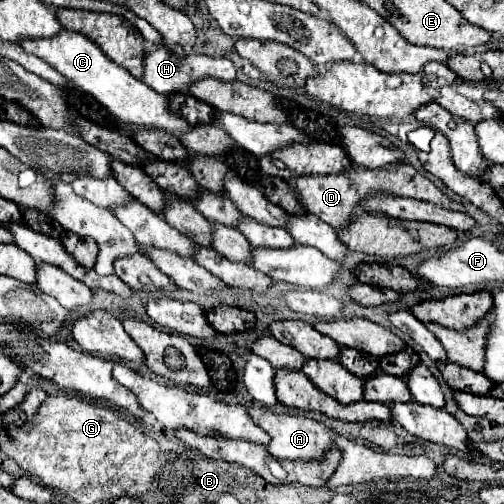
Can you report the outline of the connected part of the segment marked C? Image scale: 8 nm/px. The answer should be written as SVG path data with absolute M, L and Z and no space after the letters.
M62 30L54 38L22 38L18 42L28 54L34 54L48 62L52 68L56 68L64 78L68 78L72 84L82 88L86 94L90 94L96 102L100 102L114 118L128 124L132 130L138 128L160 128L174 136L190 130L190 124L180 116L168 110L168 96L154 92L148 88L142 80L136 80L130 72L114 64L96 42L86 38L80 32Z

